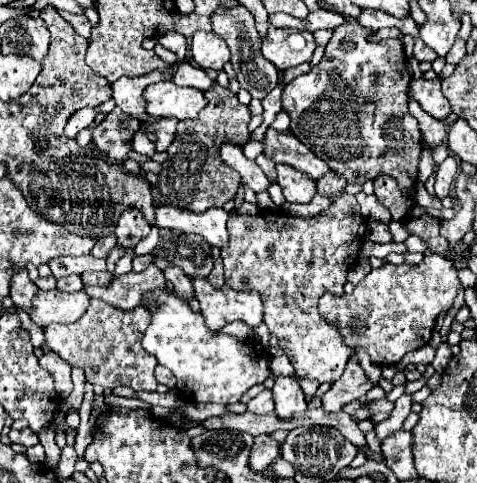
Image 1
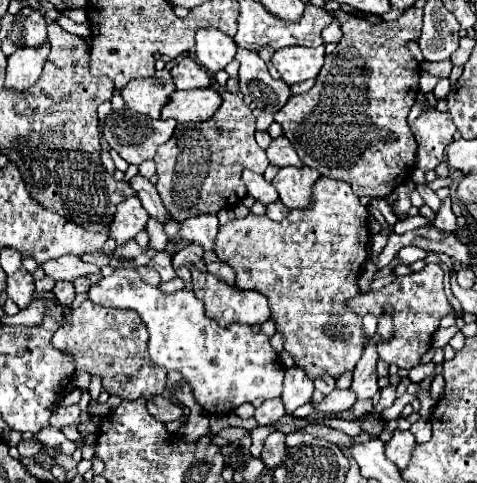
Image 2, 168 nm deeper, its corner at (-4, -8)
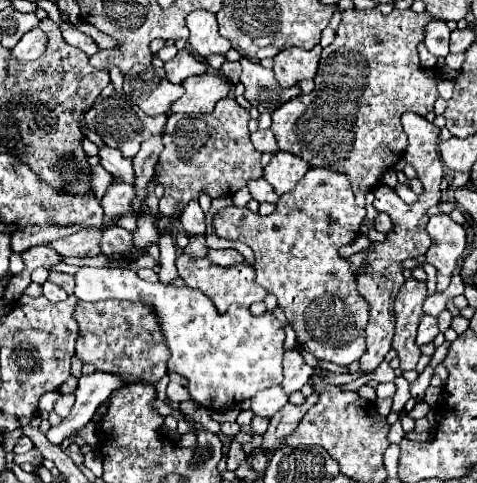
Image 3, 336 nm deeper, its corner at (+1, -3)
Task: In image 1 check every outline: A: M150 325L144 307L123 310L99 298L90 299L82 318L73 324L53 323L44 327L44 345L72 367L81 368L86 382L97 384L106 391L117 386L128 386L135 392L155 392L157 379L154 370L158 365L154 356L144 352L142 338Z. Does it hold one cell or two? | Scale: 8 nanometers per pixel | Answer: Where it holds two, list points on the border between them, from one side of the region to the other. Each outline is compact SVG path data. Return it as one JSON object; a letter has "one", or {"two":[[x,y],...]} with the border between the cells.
{"A":"one"}

